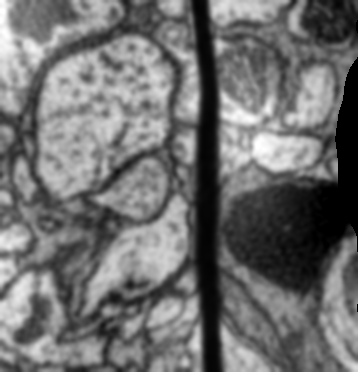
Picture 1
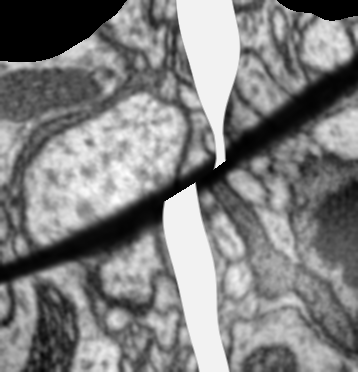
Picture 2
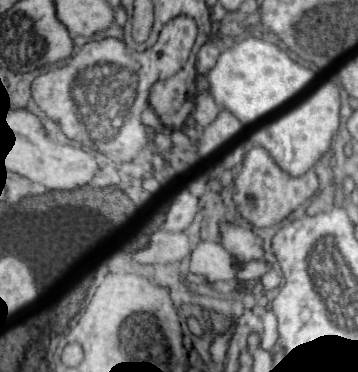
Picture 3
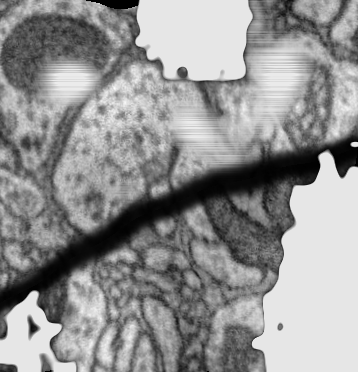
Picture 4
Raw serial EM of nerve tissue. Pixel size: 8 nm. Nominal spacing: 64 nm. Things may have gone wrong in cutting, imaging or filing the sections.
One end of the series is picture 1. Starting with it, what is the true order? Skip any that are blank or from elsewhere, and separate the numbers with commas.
1, 2, 3, 4

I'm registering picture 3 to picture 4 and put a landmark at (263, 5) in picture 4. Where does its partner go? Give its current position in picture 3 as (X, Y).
(134, 9)

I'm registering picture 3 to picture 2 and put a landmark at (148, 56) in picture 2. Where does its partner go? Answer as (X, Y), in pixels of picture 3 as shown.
(241, 3)

